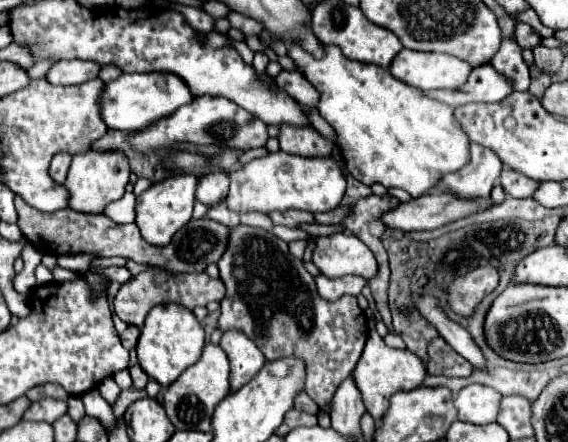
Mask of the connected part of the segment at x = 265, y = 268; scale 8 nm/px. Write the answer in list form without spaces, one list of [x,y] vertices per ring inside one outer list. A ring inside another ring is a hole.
[[[235,226],[229,250],[225,250],[225,256],[217,264],[221,272],[221,280],[227,286],[227,296],[221,300],[221,316],[217,320],[217,328],[221,332],[227,330],[241,330],[247,338],[251,338],[257,348],[265,354],[267,360],[279,360],[279,358],[299,358],[305,362],[305,392],[323,408],[329,398],[333,396],[333,390],[337,390],[339,382],[349,376],[363,352],[365,340],[367,340],[367,318],[361,312],[355,296],[345,296],[337,300],[335,304],[323,302],[323,298],[315,290],[313,276],[303,268],[303,262],[299,258],[293,258],[287,250],[287,242],[273,236],[273,232],[267,232],[263,228],[253,226]]]

